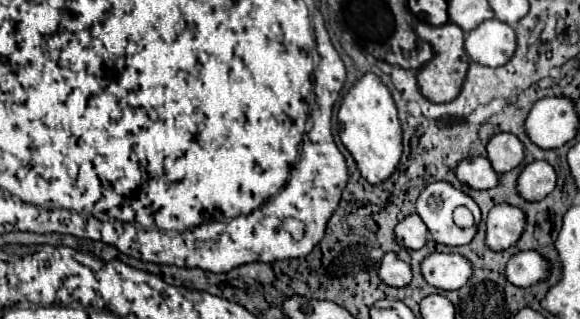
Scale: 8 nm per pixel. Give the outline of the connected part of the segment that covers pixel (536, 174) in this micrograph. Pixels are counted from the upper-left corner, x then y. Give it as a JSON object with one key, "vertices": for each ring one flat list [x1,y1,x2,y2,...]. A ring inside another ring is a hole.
{"vertices":[[545,160,531,162,519,176,519,194,525,200,541,200,549,192,553,192,557,182,557,174,553,166]]}

